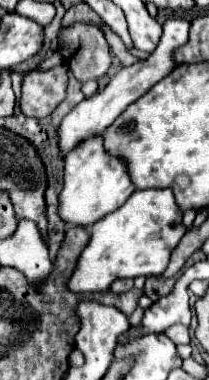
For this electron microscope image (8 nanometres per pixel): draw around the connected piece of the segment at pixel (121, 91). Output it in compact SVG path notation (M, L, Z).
M168 17L164 21L164 33L160 37L160 43L158 47L154 49L154 53L144 59L144 61L138 61L130 67L124 67L120 69L114 79L102 89L98 91L96 95L84 99L82 103L78 103L60 123L58 127L58 149L60 149L60 157L66 159L66 153L70 153L70 149L78 147L82 141L90 139L90 137L96 137L100 135L110 123L116 121L116 117L130 105L134 103L138 97L142 97L152 85L156 85L160 79L164 79L166 75L170 75L170 71L176 67L174 61L172 61L172 51L180 45L184 45L188 41L188 29L190 29L190 23L186 19L180 19L180 17Z

